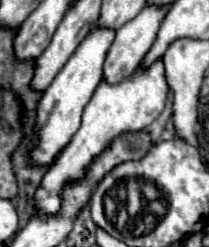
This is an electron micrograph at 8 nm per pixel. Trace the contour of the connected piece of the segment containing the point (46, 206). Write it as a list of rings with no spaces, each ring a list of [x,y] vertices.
[[[156,59],[148,67],[138,65],[120,83],[110,85],[110,83],[102,81],[98,85],[98,89],[94,91],[90,103],[84,109],[82,125],[80,125],[78,133],[70,139],[70,143],[68,143],[66,151],[60,155],[60,159],[46,171],[42,185],[36,191],[36,211],[38,213],[56,213],[58,205],[60,205],[58,193],[62,191],[62,185],[66,181],[82,179],[90,161],[94,161],[94,157],[98,153],[102,153],[102,149],[106,149],[106,145],[114,137],[118,137],[120,133],[126,133],[126,131],[138,131],[138,129],[148,127],[162,113],[168,91],[170,91],[170,85],[166,81],[166,71],[164,71],[162,59]]]

